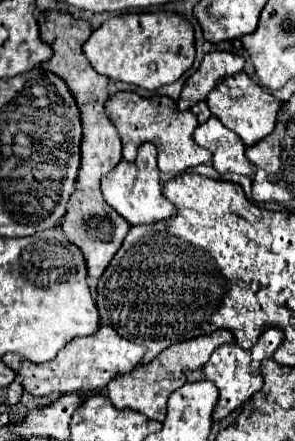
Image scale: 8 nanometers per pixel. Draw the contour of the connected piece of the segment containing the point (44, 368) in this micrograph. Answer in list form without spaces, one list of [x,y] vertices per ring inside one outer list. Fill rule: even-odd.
[[[101,326],[93,336],[71,340],[51,362],[35,364],[29,360],[21,360],[17,366],[19,382],[33,396],[49,396],[49,394],[75,394],[75,392],[97,392],[113,380],[117,374],[131,372],[143,358],[145,348],[137,346],[125,338],[121,338],[111,326]]]

